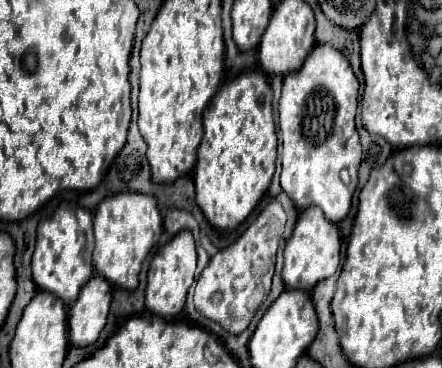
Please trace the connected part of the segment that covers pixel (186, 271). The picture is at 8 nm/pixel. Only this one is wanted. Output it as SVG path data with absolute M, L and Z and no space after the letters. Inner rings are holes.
M183 230L171 242L167 242L151 260L149 274L147 274L147 296L145 296L147 310L151 310L167 320L177 318L185 306L187 290L191 288L191 284L195 280L195 268L197 268L195 240L189 230Z

